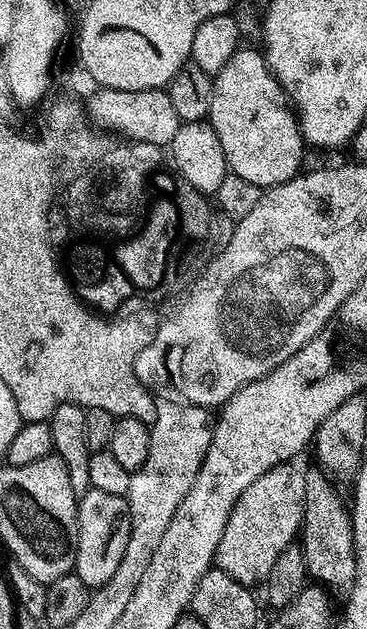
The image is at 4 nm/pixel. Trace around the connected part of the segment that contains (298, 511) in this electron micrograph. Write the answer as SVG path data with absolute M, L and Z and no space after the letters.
M295 464L278 466L261 476L261 480L253 480L253 484L249 484L249 488L241 492L229 516L229 524L225 524L225 532L221 532L221 544L217 544L214 565L248 588L254 587L254 582L262 583L269 576L269 568L273 568L277 556L281 556L281 548L296 541L303 524L304 500L305 474L302 469L299 471Z

